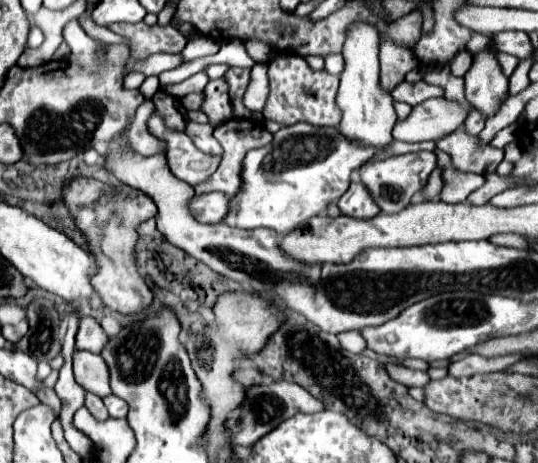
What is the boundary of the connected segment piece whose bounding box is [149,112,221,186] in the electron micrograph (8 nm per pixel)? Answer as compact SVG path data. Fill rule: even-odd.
M159 112L149 118L149 130L157 138L167 142L169 168L177 178L185 180L187 184L195 186L199 182L205 182L217 170L221 158L201 152L185 132L169 130Z

